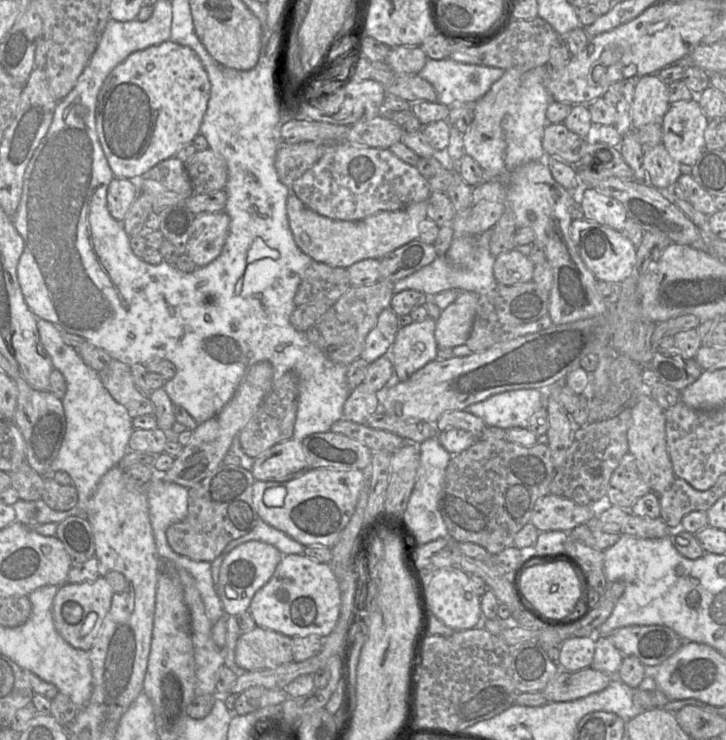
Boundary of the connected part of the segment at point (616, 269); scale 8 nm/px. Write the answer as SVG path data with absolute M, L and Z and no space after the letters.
M586 219L573 220L570 231L583 262L598 280L622 283L631 274L636 263L637 246L622 231Z

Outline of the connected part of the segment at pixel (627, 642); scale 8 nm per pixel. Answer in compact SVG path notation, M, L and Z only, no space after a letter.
M662 625L623 627L609 637L624 656L634 656L646 667L660 665L685 642L674 630Z

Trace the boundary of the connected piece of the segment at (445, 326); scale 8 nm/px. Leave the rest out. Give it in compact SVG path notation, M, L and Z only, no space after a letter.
M462 291L448 307L441 311L435 324L438 347L454 348L465 344L476 315L479 295Z

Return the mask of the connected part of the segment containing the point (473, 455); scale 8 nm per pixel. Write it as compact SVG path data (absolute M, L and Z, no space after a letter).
M506 439L477 440L466 450L452 455L438 503L449 537L456 542L477 544L492 555L513 547L517 533L530 523L536 502L550 493L550 484L555 473L551 450L548 444L543 443L525 447Z

